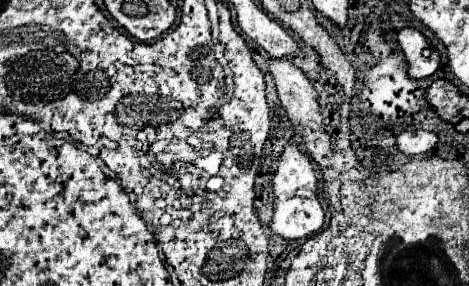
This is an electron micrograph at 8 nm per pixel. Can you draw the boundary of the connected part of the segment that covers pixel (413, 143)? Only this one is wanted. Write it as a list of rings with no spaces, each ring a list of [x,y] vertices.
[[[402,131],[398,137],[396,137],[396,145],[402,153],[410,155],[410,157],[418,157],[418,155],[424,155],[428,153],[434,145],[438,143],[438,135],[432,133],[432,131]]]

